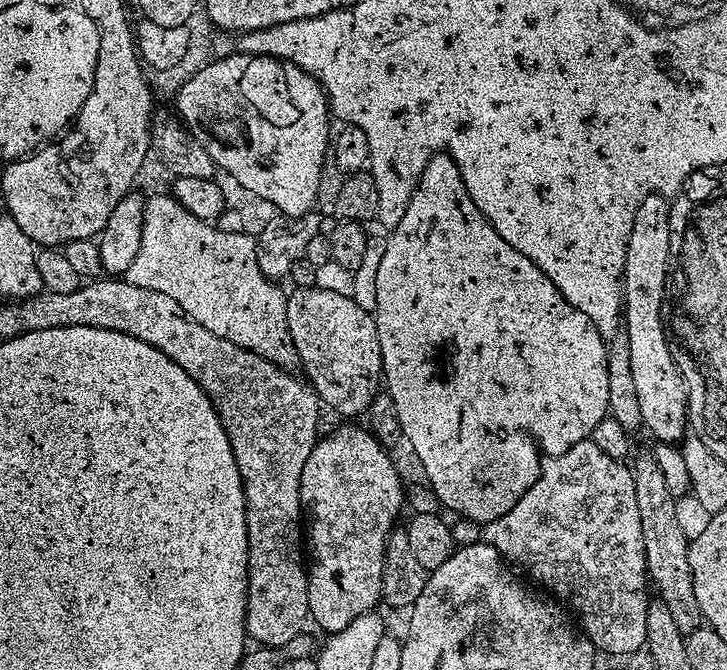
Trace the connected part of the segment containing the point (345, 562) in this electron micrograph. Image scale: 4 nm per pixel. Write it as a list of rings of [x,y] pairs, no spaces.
[[[344,422],[341,428],[334,429],[324,438],[317,439],[302,469],[300,510],[306,525],[308,614],[311,623],[316,623],[324,634],[331,634],[346,630],[354,618],[362,618],[362,614],[373,611],[377,607],[375,604],[381,603],[384,552],[404,504],[404,484],[395,462],[388,457],[391,456],[389,449],[383,448],[367,427]]]

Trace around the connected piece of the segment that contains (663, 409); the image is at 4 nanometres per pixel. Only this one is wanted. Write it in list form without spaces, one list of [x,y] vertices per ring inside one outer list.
[[[651,196],[646,198],[638,206],[638,210],[634,214],[634,226],[630,230],[630,238],[626,246],[626,262],[624,263],[624,282],[622,285],[622,326],[630,338],[630,374],[634,374],[634,390],[638,393],[638,410],[642,410],[642,425],[652,436],[657,436],[657,441],[665,444],[675,445],[684,439],[686,429],[689,427],[688,423],[688,388],[684,384],[682,374],[678,370],[678,366],[672,357],[672,345],[670,337],[666,331],[666,320],[662,313],[666,308],[666,289],[669,282],[668,263],[666,262],[667,254],[670,251],[670,238],[674,235],[674,211],[672,212],[673,205],[662,196]]]

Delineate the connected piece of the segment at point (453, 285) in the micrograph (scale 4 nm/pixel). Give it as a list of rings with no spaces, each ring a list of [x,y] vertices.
[[[438,152],[424,165],[424,173],[416,184],[406,210],[402,214],[402,222],[394,226],[387,233],[386,252],[378,267],[377,276],[377,308],[376,329],[378,330],[378,346],[382,354],[382,384],[389,398],[394,402],[394,410],[398,410],[400,435],[412,447],[418,463],[424,467],[424,476],[432,483],[432,492],[457,517],[473,520],[481,526],[487,526],[493,520],[502,518],[510,506],[520,497],[520,484],[532,476],[532,472],[540,472],[536,466],[536,440],[548,448],[548,458],[561,456],[570,446],[589,439],[592,431],[609,415],[608,395],[610,382],[608,381],[608,346],[598,334],[594,322],[582,314],[538,270],[526,254],[514,250],[502,234],[490,226],[490,222],[474,206],[469,196],[464,196],[464,184],[460,184],[460,176],[456,176],[456,163],[446,152]]]

